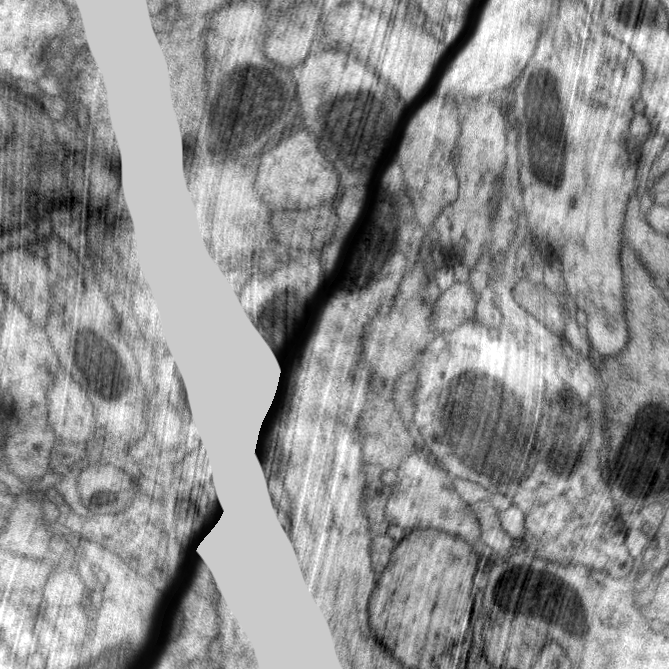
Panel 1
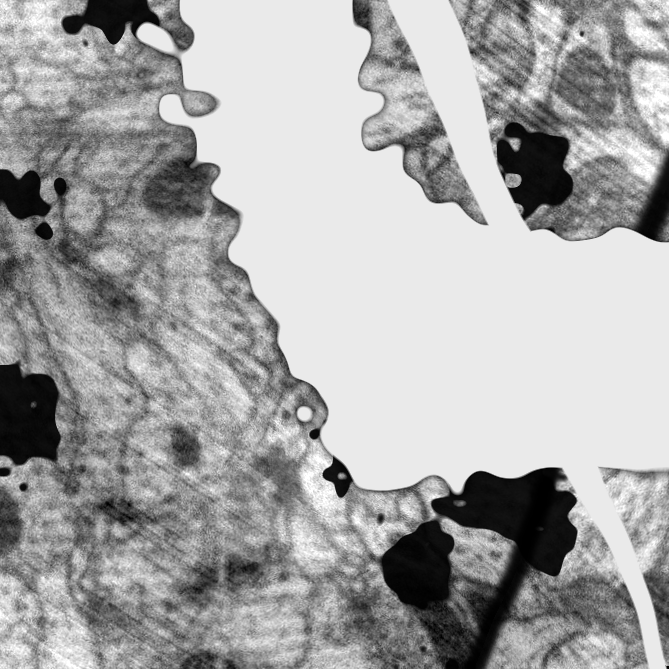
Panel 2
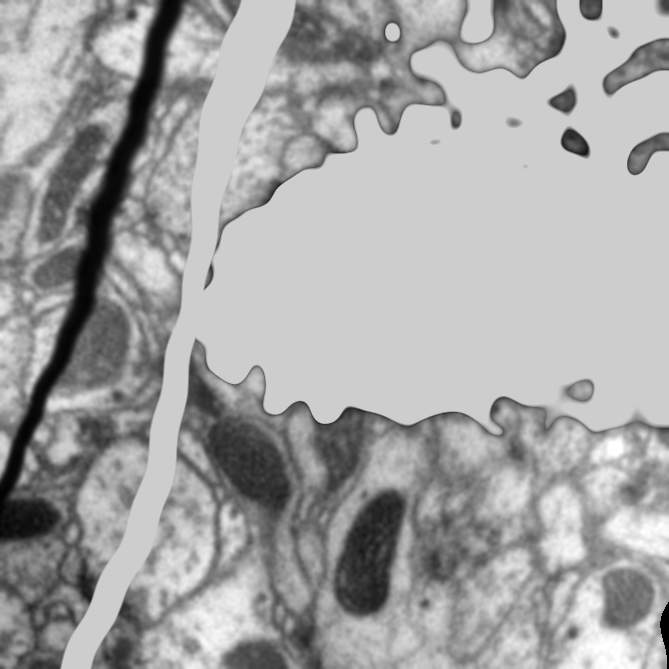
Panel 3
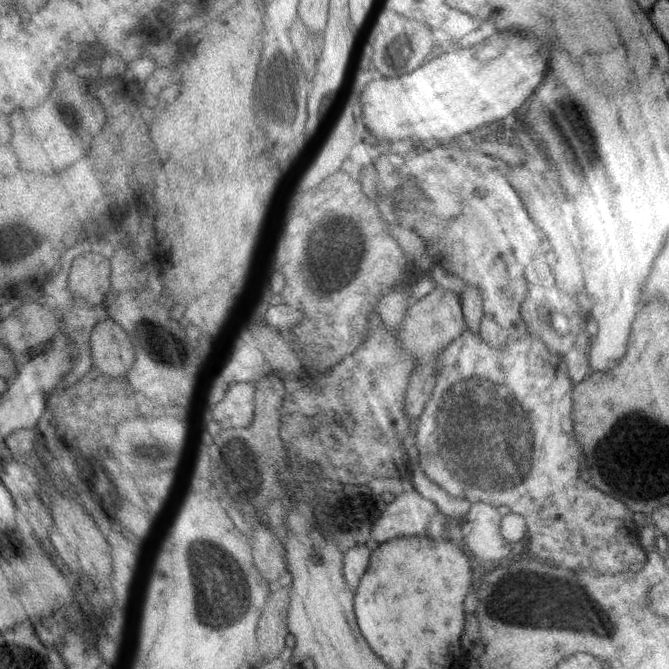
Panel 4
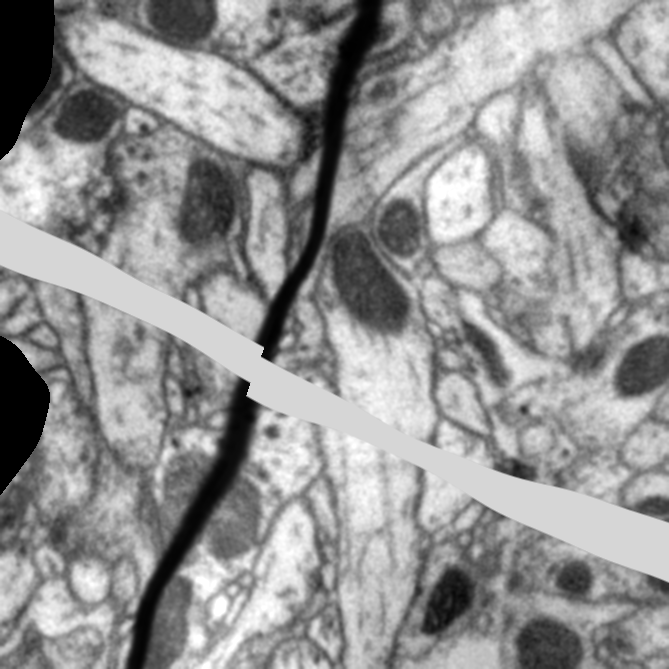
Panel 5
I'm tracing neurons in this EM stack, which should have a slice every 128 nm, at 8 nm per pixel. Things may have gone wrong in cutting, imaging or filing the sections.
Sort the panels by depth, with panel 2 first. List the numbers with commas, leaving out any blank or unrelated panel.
2, 3, 4, 1, 5

